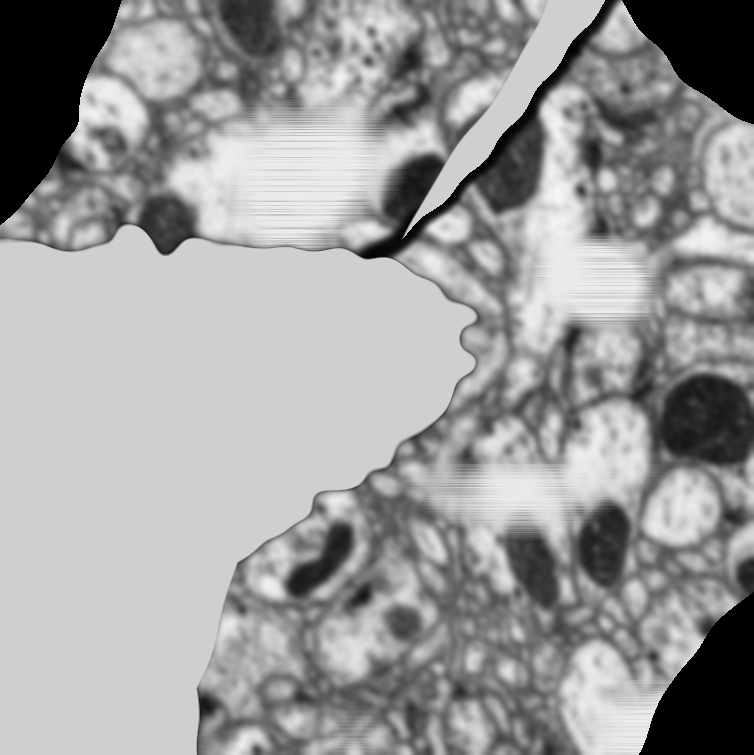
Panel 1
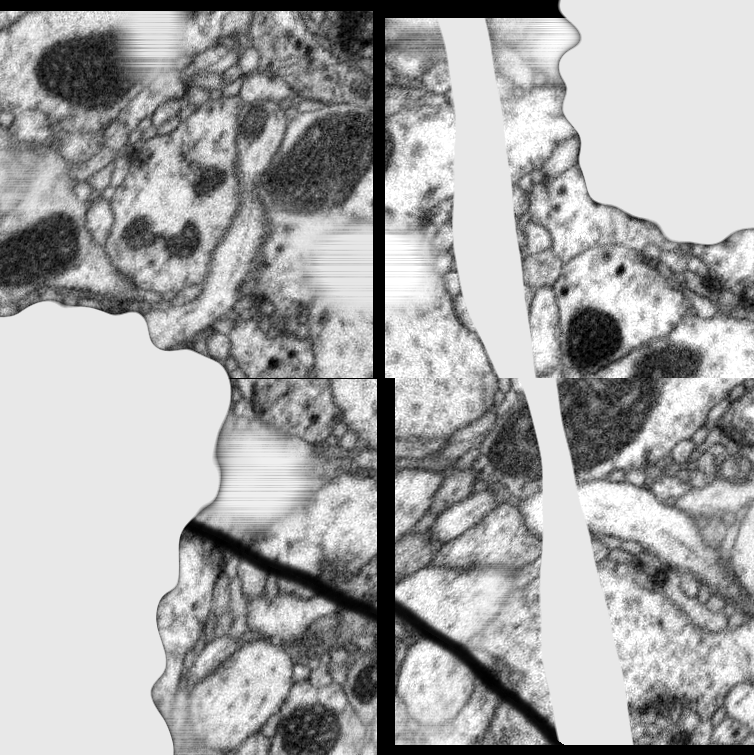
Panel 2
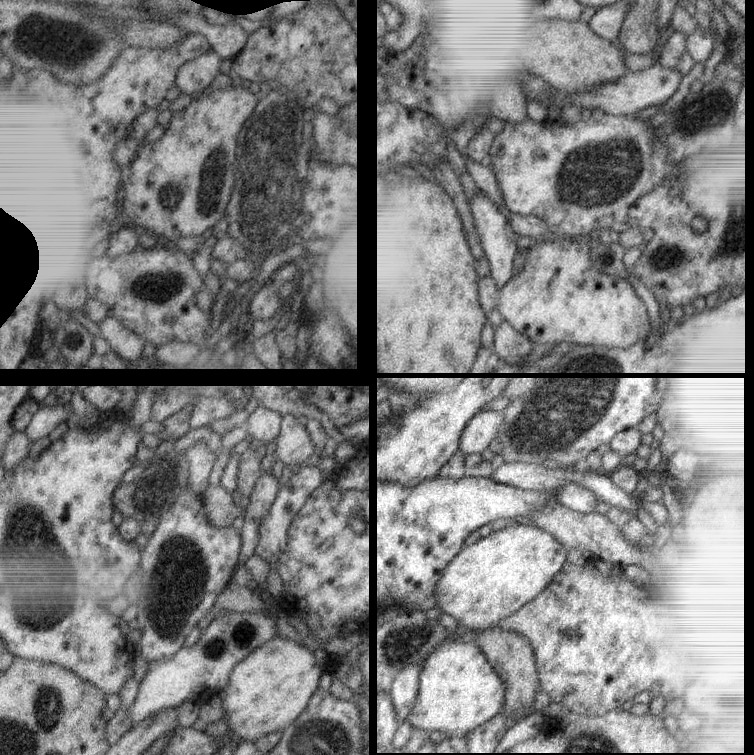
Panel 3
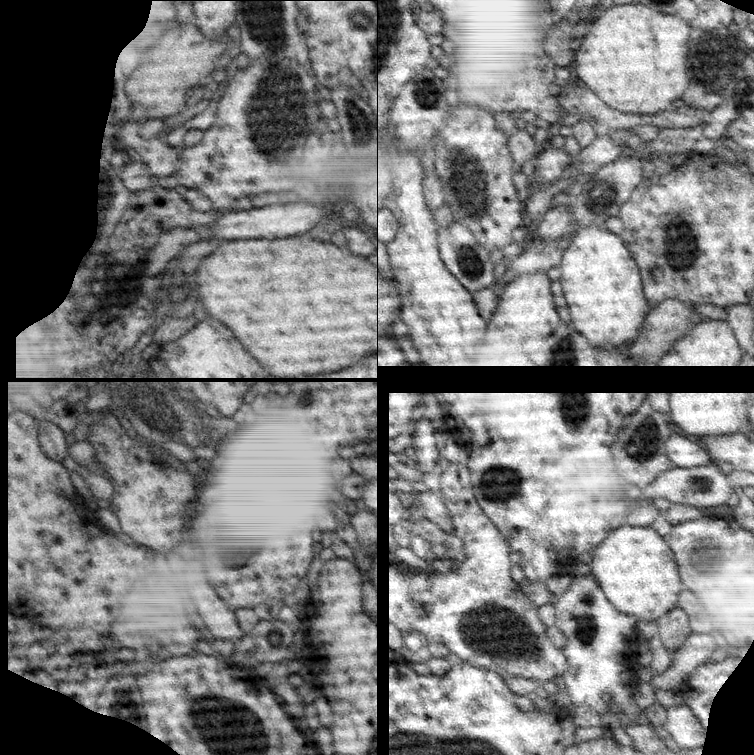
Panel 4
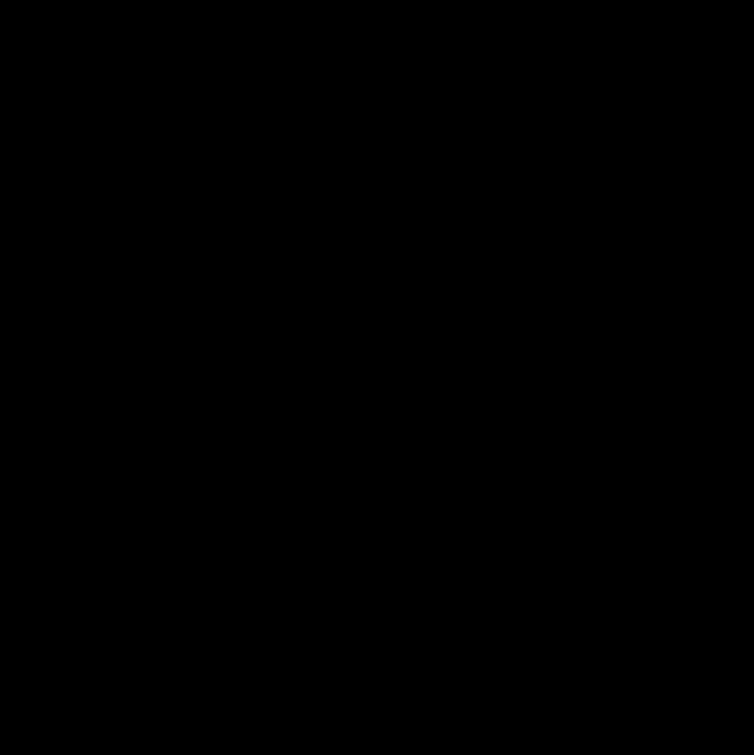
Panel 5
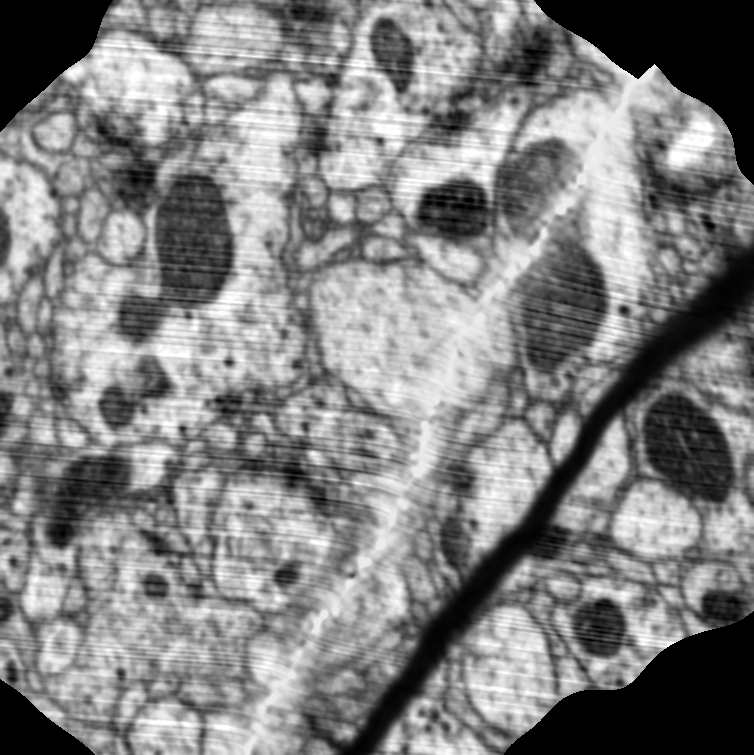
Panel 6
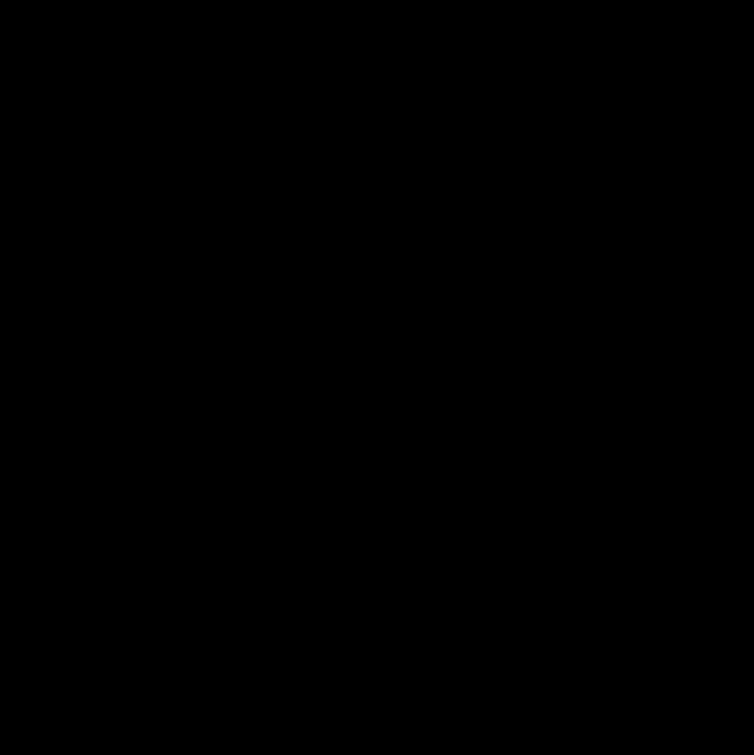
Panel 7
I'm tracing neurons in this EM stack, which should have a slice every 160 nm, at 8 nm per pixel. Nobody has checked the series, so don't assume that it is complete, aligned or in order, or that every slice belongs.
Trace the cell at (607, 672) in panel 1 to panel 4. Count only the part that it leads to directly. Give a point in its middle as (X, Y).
(635, 564)

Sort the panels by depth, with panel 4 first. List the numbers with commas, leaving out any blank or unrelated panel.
4, 3, 2, 6, 1

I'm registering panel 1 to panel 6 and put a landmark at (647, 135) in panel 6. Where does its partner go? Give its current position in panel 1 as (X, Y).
(591, 93)

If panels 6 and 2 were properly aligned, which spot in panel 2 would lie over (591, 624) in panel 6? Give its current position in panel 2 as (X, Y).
(309, 727)

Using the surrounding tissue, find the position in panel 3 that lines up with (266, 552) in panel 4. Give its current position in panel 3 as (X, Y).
(158, 311)

